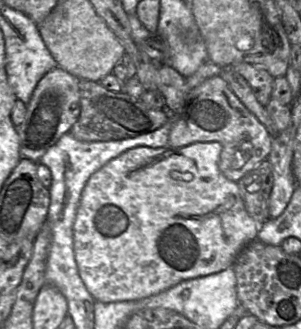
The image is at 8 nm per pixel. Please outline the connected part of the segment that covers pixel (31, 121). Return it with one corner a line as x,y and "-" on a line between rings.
60,67
46,73
27,103
26,116
18,128
21,157
39,163
41,157
64,134
70,132
80,114
80,79

